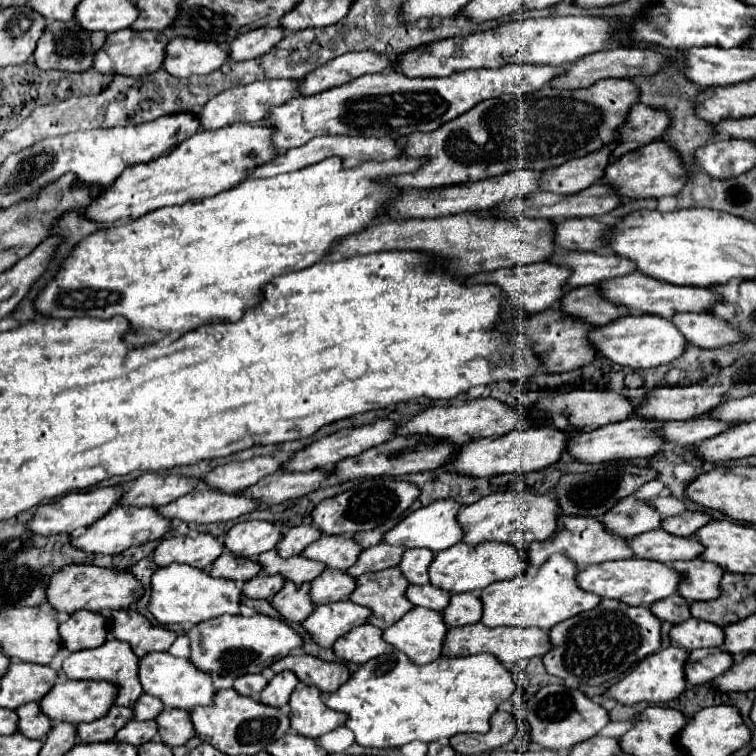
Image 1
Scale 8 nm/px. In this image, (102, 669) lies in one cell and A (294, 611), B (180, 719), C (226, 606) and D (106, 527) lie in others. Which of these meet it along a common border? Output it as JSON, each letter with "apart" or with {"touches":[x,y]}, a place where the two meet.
{"A":"apart","B":"apart","C":"apart","D":"apart"}

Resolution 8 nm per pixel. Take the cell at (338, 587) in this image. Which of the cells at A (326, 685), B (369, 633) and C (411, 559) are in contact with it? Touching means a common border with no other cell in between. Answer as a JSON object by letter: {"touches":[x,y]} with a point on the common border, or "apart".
{"A":"apart","B":"apart","C":"apart"}

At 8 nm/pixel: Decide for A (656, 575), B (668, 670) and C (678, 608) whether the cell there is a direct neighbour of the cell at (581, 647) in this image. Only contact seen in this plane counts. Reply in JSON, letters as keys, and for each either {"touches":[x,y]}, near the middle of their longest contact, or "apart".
{"A":{"touches":[625,603]},"B":{"touches":[633,668]},"C":{"touches":[654,615]}}

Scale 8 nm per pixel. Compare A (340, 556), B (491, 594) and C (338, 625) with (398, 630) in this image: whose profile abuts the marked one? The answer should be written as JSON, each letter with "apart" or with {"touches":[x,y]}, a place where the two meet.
{"A":"apart","B":"apart","C":"apart"}

